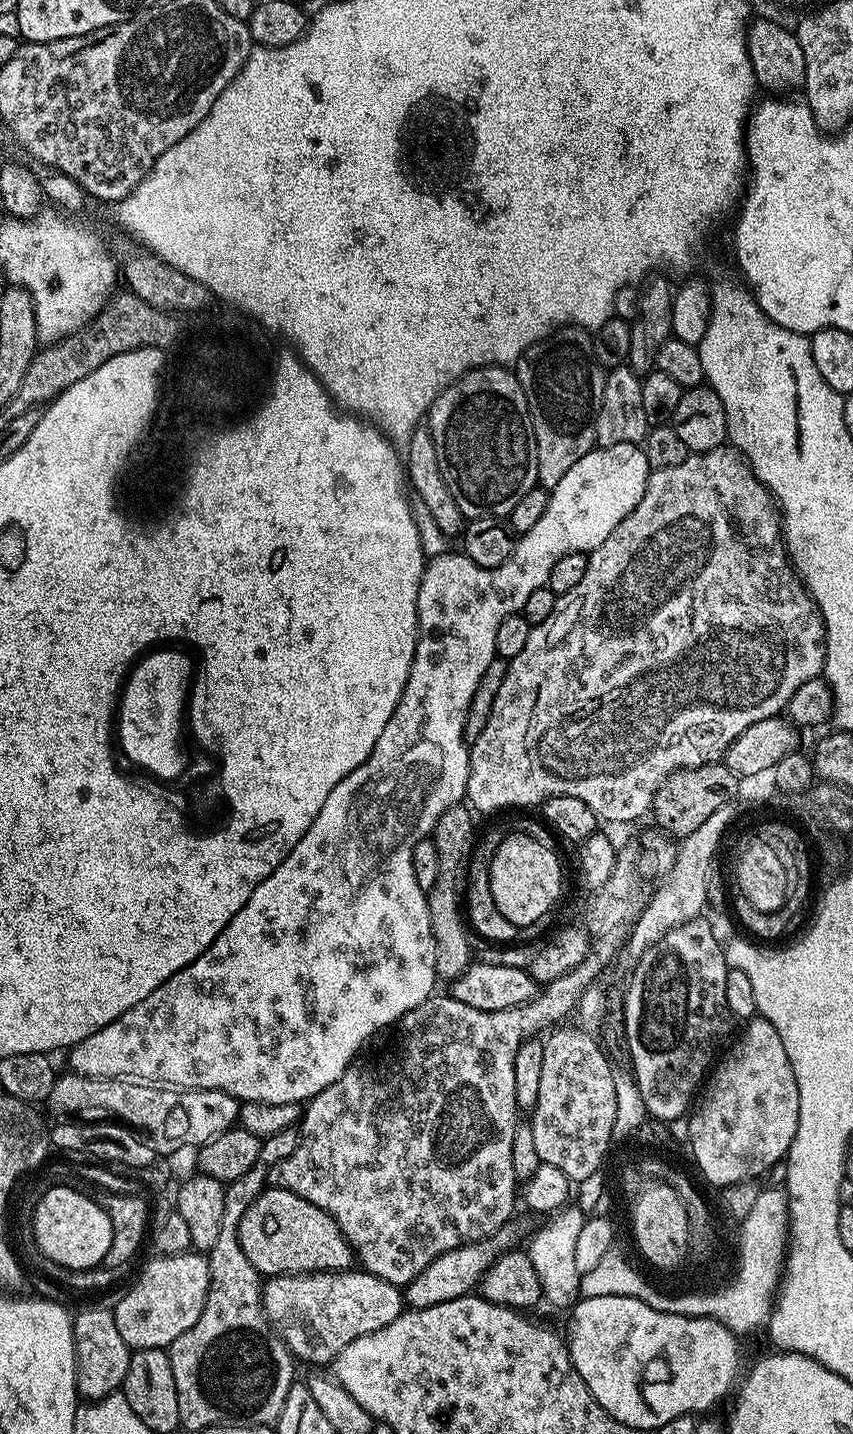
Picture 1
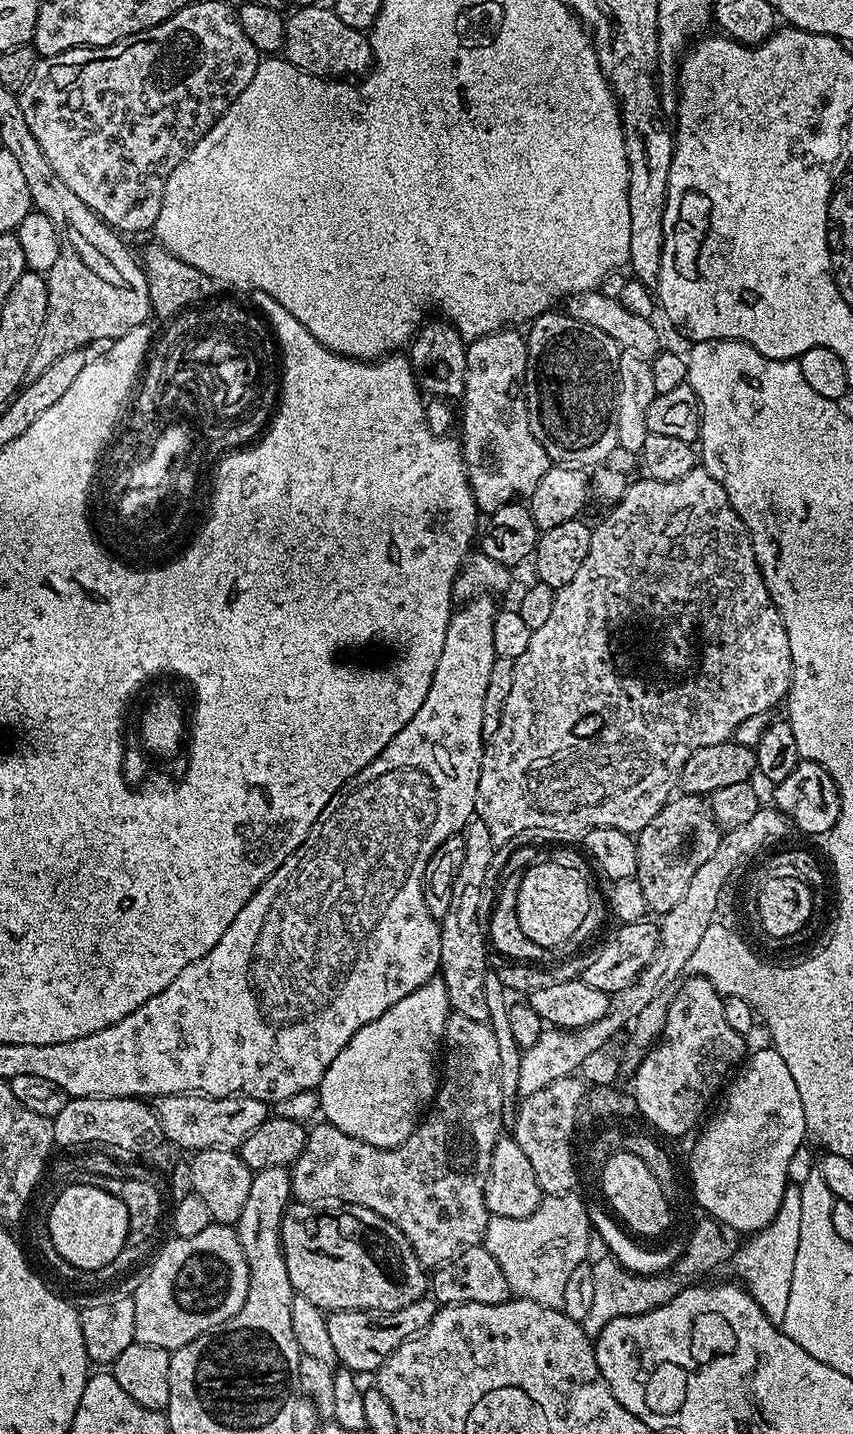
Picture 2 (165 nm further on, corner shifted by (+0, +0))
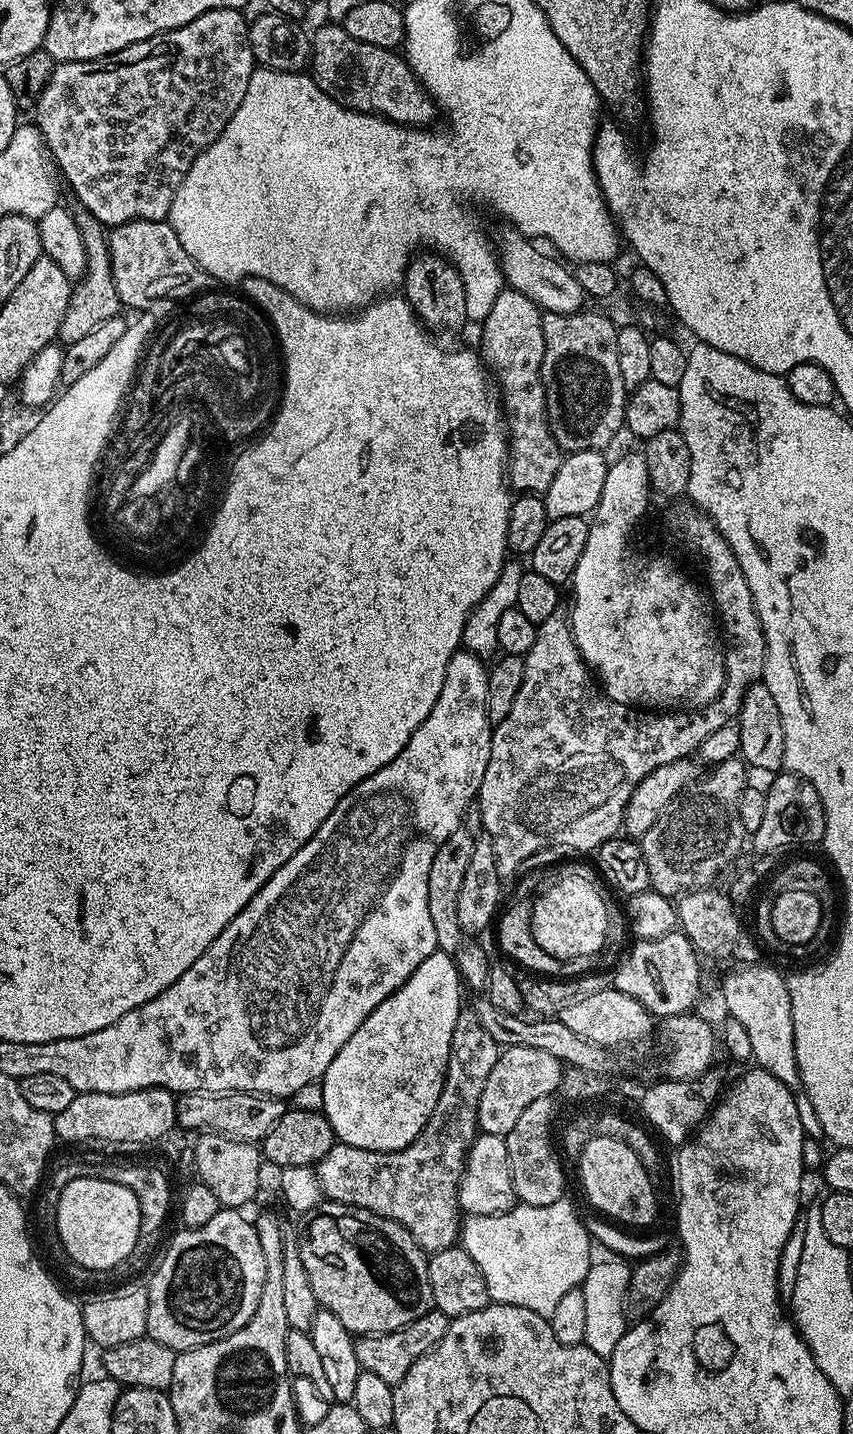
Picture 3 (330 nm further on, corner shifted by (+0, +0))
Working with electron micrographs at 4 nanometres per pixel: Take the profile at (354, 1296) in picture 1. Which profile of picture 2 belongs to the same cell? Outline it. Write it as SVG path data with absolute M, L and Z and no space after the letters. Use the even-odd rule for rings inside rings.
M432 1298L409 1300L393 1312L377 1312L375 1308L351 1308L350 1310L332 1310L327 1313L330 1343L334 1346L336 1360L353 1374L360 1372L375 1373L380 1363L403 1340L408 1340L421 1332L431 1322L437 1310Z

